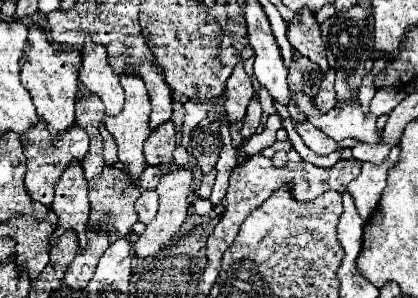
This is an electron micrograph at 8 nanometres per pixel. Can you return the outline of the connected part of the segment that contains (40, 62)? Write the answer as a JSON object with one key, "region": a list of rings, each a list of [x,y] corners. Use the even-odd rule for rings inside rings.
{"region":[[[39,25],[29,27],[21,81],[33,97],[37,115],[47,123],[47,129],[53,135],[53,143],[59,141],[61,133],[75,125],[75,105],[79,101],[79,69],[81,55],[77,51],[55,51],[53,45],[45,39],[45,31]]]}

